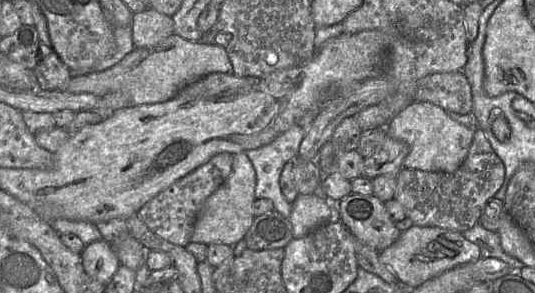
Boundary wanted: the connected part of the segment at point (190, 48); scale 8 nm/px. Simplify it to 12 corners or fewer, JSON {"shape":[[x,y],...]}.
{"shape":[[172,34],[65,91],[120,90],[161,103],[210,73],[232,73],[223,46]]}

